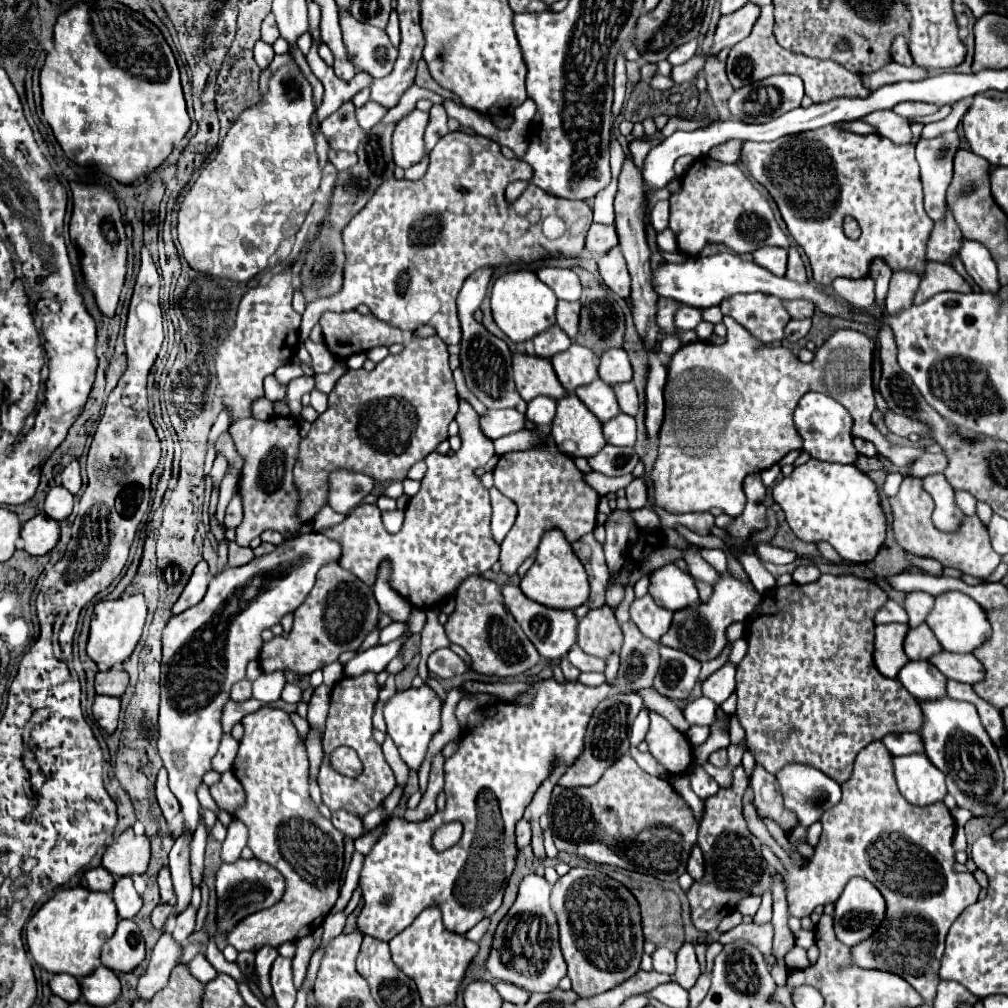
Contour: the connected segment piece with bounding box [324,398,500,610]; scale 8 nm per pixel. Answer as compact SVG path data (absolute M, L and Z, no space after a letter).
M460 398L456 422L460 426L460 438L462 438L460 450L450 456L432 452L424 458L428 470L422 478L422 488L416 496L410 498L408 508L404 512L406 514L404 524L398 534L388 534L384 530L380 510L376 504L360 504L344 518L342 524L324 530L328 538L336 540L342 546L340 566L356 574L368 586L372 586L376 580L378 564L384 558L388 558L392 562L392 588L420 610L428 610L432 606L444 604L446 600L452 600L460 584L468 576L480 576L486 570L490 570L492 564L498 560L498 552L500 552L500 546L496 544L496 540L492 540L492 532L490 532L490 496L488 490L482 486L480 478L474 474L478 466L484 466L494 456L494 444L490 438L484 436L480 428L480 416L472 408L472 404L464 398Z

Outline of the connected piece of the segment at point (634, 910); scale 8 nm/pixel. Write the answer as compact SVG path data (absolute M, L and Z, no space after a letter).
M572 868L568 874L560 876L558 882L552 888L552 910L556 914L558 926L560 926L560 946L564 960L568 964L568 976L572 980L572 990L580 998L596 996L600 992L606 992L620 982L628 980L640 970L640 958L644 952L644 932L642 932L642 920L640 920L640 906L636 904L636 898L624 884L618 880L604 876L598 870L590 868Z

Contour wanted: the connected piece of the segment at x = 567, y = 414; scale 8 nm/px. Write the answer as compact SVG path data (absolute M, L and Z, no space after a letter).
M568 394L558 400L556 418L550 426L550 432L558 446L562 446L566 440L572 440L576 444L576 458L594 456L606 444L602 424L576 394Z

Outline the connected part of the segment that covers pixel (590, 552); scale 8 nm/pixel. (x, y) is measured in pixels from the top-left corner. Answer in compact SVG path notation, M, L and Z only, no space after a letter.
M588 532L588 536L582 536L580 540L576 540L576 544L572 544L572 548L590 576L592 592L590 592L588 604L592 608L598 608L604 604L604 592L606 592L606 584L608 584L608 566L604 560L604 550L602 550L600 542L596 542L592 532Z

